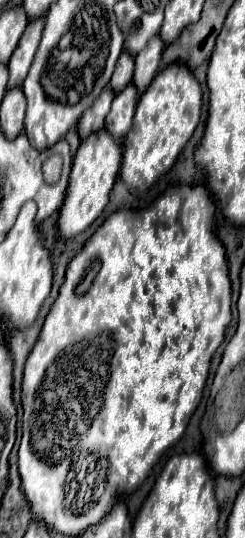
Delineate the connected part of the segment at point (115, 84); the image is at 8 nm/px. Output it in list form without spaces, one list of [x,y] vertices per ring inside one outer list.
[[[123,51],[119,61],[117,61],[117,67],[115,67],[115,73],[111,77],[109,87],[115,93],[119,93],[123,87],[127,87],[131,83],[131,77],[133,77],[133,57],[131,57],[131,53]]]

